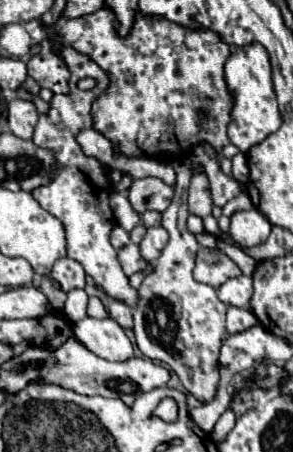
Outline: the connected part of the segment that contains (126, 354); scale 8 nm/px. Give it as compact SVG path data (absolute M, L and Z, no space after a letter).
M85 317L75 323L73 333L91 353L103 359L123 361L133 357L133 345L129 337L121 329L121 325L111 317L107 319Z

